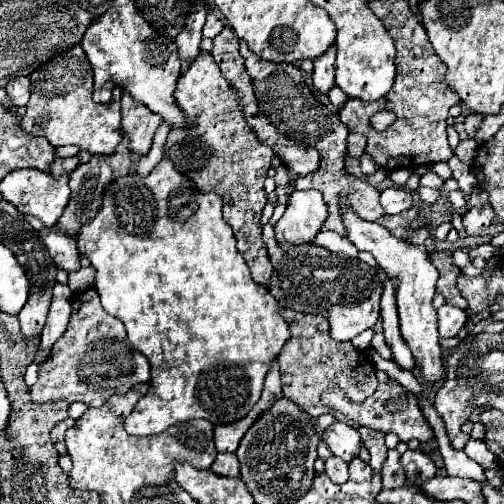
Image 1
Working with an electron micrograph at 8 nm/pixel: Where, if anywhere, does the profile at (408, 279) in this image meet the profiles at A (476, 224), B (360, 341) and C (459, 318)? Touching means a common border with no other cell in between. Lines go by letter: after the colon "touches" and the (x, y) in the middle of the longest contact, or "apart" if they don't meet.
A: apart
B: apart
C: touches (437, 323)

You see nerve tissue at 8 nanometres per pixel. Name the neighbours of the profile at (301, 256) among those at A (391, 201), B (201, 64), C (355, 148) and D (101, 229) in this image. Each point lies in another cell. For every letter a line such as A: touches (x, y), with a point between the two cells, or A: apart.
A: apart
B: touches (271, 271)
C: apart
D: touches (273, 296)

